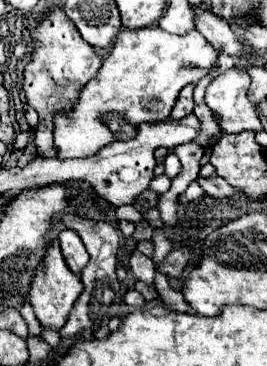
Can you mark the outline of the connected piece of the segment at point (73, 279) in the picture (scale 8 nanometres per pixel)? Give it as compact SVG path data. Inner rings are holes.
M56 239L50 241L48 251L46 251L46 257L44 257L42 265L34 273L32 287L30 287L30 295L28 295L30 305L32 305L34 315L40 321L40 325L44 329L56 329L56 331L60 331L66 325L68 313L72 311L72 307L74 307L74 303L76 303L76 299L80 297L82 291L84 291L84 285L82 285L80 277L74 275L68 269L68 265L66 265L66 261L64 261L64 257L60 253L58 241Z

